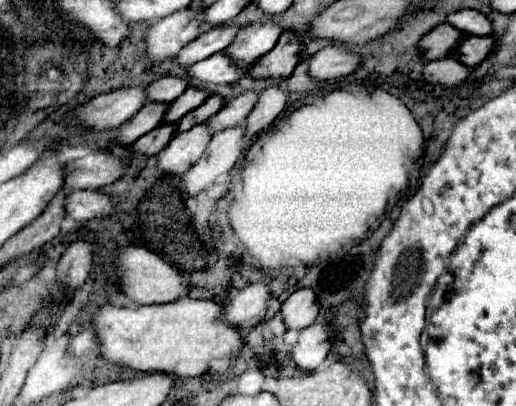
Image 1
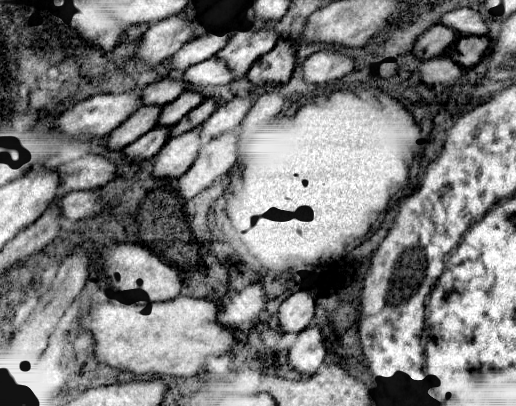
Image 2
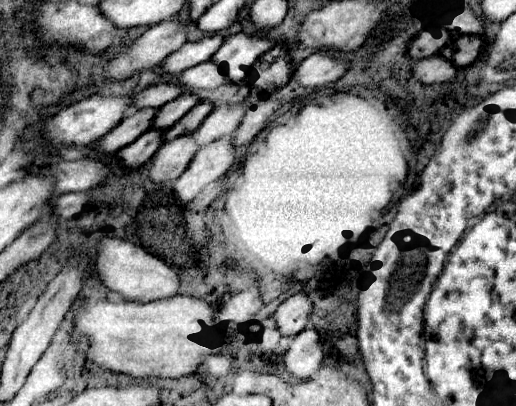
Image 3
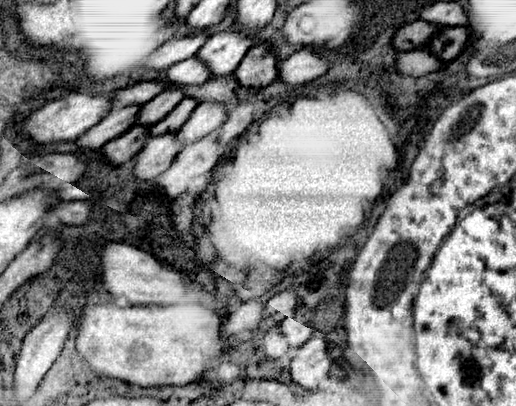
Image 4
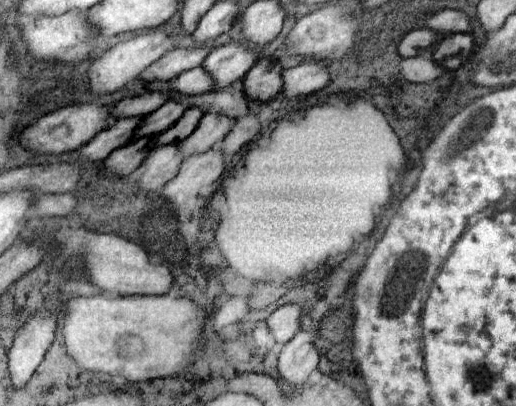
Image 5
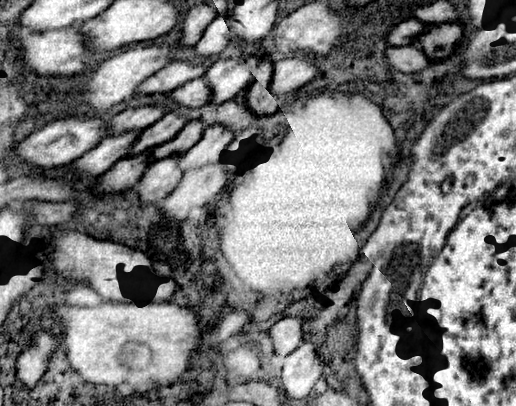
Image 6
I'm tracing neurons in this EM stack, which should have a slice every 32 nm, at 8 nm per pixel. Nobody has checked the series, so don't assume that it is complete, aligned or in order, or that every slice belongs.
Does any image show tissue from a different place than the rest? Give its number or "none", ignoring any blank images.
none

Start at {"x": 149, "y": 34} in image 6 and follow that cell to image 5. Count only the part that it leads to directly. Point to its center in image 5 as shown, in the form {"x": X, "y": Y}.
{"x": 143, "y": 6}

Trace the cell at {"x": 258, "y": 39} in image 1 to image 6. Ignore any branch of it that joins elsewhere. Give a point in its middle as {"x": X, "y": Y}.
{"x": 228, "y": 76}

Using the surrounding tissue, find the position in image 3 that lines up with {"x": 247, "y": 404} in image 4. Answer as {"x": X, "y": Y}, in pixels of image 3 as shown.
{"x": 237, "y": 397}

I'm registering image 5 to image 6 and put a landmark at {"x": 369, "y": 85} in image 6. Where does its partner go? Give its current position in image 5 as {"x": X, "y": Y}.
{"x": 374, "y": 94}

